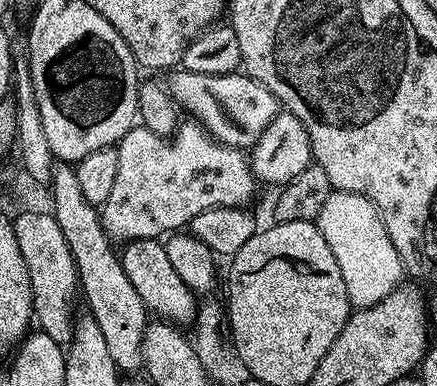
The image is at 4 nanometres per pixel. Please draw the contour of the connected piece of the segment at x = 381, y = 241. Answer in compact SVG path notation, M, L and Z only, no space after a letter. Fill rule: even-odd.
M331 191L316 221L324 242L340 266L348 298L355 309L368 308L392 294L404 276L403 264L388 230L368 198L355 192ZM402 277L402 278L401 278Z

